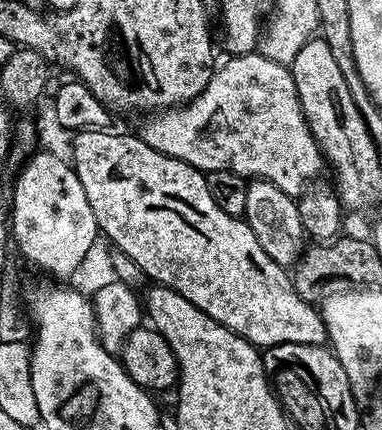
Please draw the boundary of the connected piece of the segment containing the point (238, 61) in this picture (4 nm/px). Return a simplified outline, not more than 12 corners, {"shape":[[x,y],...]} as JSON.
{"shape":[[230,55],[144,145],[295,197],[324,171],[290,68]]}

